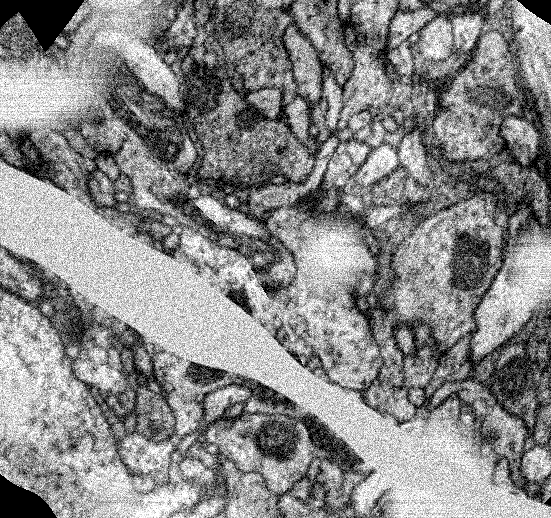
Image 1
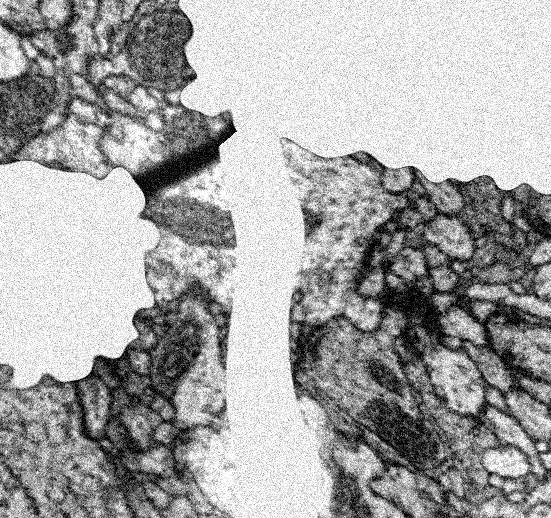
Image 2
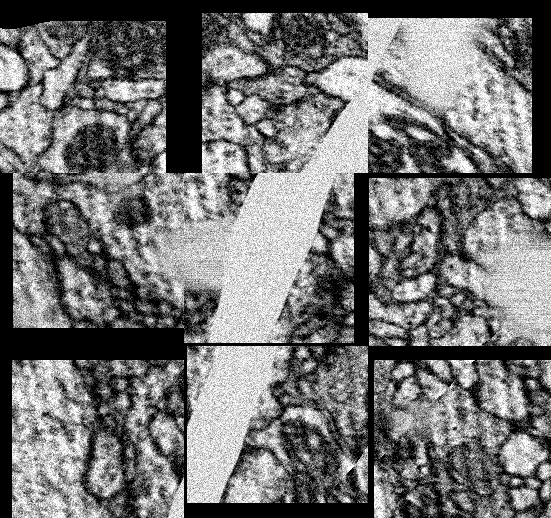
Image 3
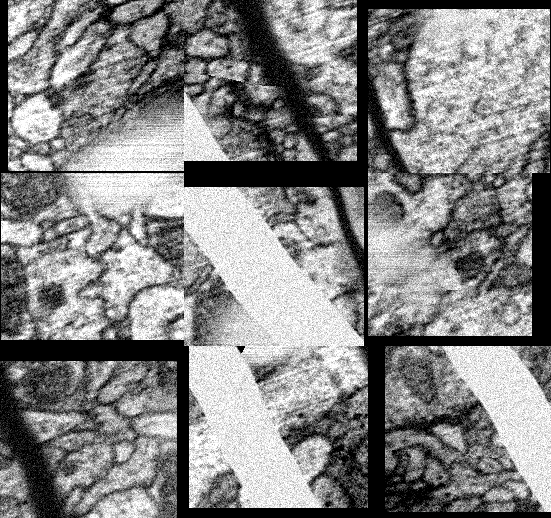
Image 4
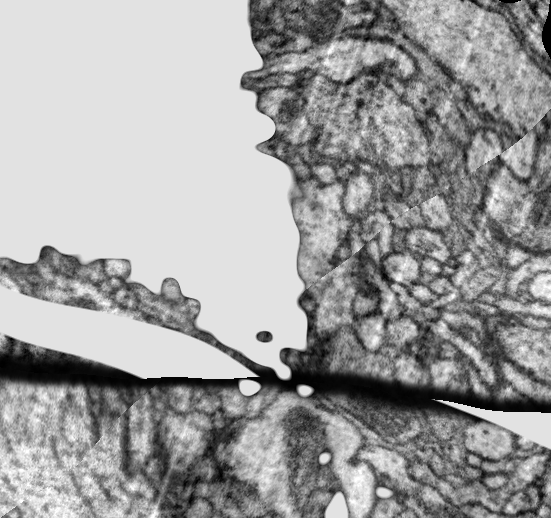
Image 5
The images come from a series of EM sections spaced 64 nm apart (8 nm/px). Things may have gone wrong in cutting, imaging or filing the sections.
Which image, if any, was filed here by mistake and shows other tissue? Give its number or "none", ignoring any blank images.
none

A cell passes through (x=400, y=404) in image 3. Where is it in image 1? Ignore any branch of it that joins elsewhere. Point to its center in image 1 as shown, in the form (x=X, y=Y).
(x=296, y=113)

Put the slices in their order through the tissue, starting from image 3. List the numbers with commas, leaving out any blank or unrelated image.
3, 1, 4, 5, 2

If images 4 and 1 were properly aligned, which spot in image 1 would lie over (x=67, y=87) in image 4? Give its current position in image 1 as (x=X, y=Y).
(x=276, y=22)

